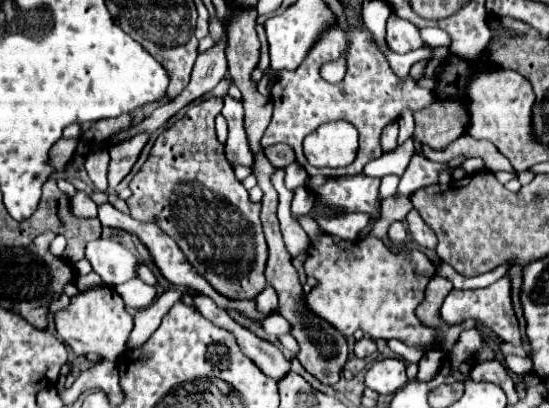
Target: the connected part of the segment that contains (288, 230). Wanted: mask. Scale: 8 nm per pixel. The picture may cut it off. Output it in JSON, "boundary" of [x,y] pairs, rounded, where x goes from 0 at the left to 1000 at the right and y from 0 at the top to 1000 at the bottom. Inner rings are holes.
{"boundary":[[[506,412],[506,422],[495,426],[495,451],[503,461],[503,471],[510,475],[510,500],[506,500],[506,534],[510,534],[510,554],[514,554],[514,574],[517,574],[517,593],[521,608],[532,627],[554,623],[561,613],[561,578],[557,569],[546,559],[546,549],[532,534],[528,520],[528,495],[532,495],[532,475],[528,466],[517,456],[517,417]]]}

